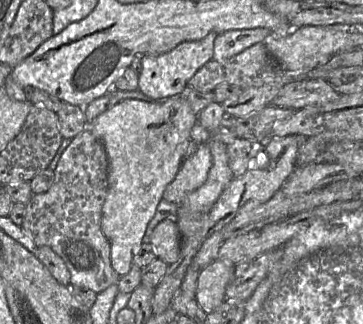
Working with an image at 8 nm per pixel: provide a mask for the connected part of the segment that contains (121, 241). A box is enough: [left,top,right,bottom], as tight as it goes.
[89,95,198,276]

